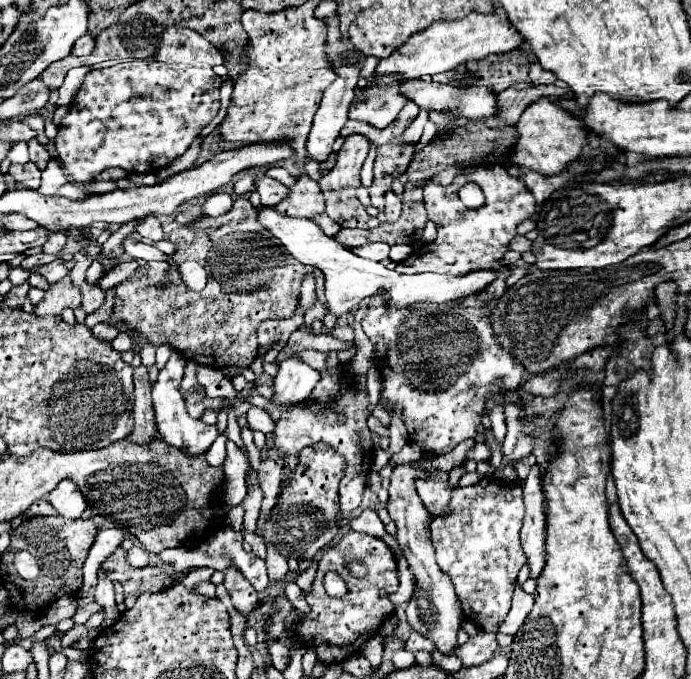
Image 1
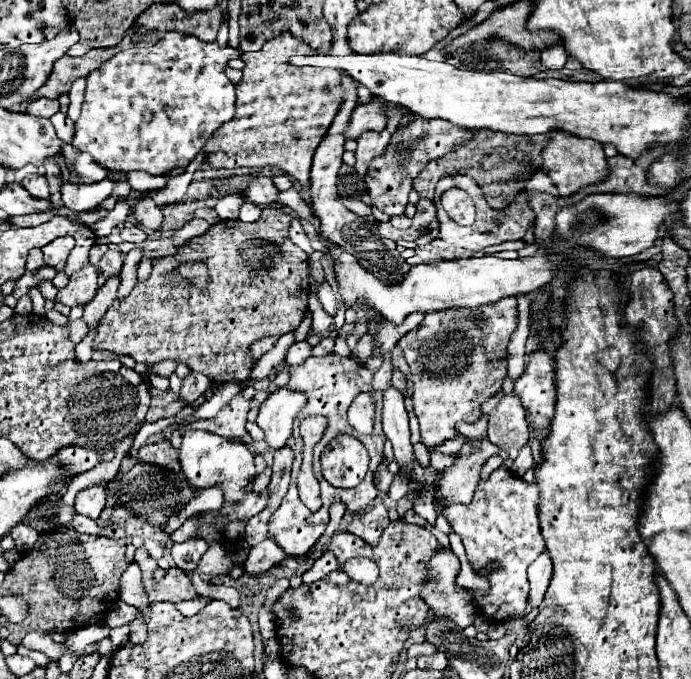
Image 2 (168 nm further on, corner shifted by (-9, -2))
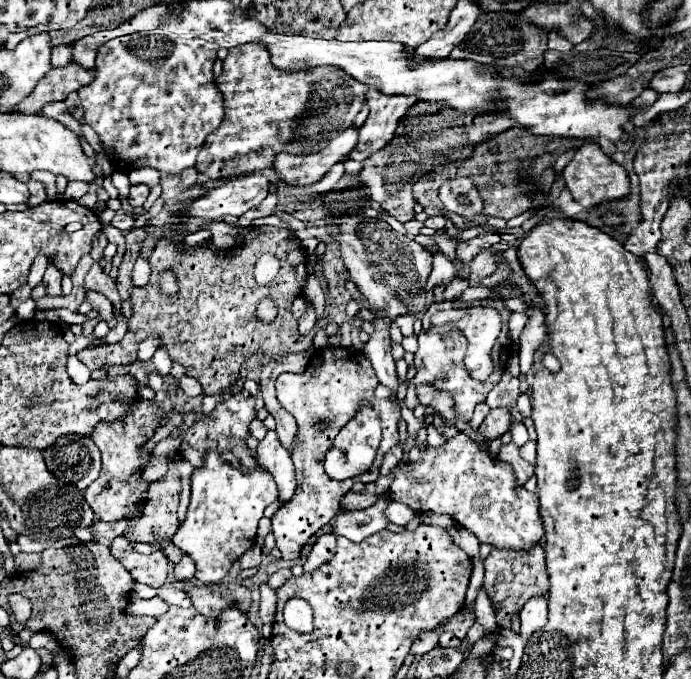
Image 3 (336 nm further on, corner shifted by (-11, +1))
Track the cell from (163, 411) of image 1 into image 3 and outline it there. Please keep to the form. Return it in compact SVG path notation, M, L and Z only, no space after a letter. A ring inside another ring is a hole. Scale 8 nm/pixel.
M206 450L202 466L194 468L190 476L190 486L192 498L188 514L176 530L172 542L182 552L192 556L192 560L196 562L198 580L216 584L252 546L258 520L262 518L264 508L276 502L278 486L262 466L254 466L252 470L236 468L230 462L224 462L224 456L216 450Z

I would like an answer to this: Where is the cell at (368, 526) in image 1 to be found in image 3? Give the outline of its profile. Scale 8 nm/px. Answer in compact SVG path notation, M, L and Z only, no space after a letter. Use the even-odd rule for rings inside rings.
M378 498L378 502L372 504L370 508L348 510L348 512L338 514L336 520L332 522L334 532L352 542L362 542L364 538L386 530L390 524L390 520L384 514L388 504L390 504L390 500Z

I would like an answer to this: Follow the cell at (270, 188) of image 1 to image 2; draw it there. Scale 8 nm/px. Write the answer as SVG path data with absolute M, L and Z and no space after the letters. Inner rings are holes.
M256 177L240 191L240 195L244 197L244 201L256 205L272 205L278 197L278 189L274 187L270 177Z

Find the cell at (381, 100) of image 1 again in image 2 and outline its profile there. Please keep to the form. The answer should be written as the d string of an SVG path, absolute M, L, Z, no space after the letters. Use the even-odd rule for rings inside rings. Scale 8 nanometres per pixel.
M372 99L368 105L356 105L350 115L350 125L346 129L346 139L358 139L364 131L382 131L386 127L386 115L382 113L382 99Z

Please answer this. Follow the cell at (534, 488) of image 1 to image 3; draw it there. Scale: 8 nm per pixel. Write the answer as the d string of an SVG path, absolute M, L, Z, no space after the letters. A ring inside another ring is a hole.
M536 594L532 596L524 608L520 610L520 620L522 620L522 636L528 638L536 628L542 628L546 624L546 602L548 602L548 594Z

